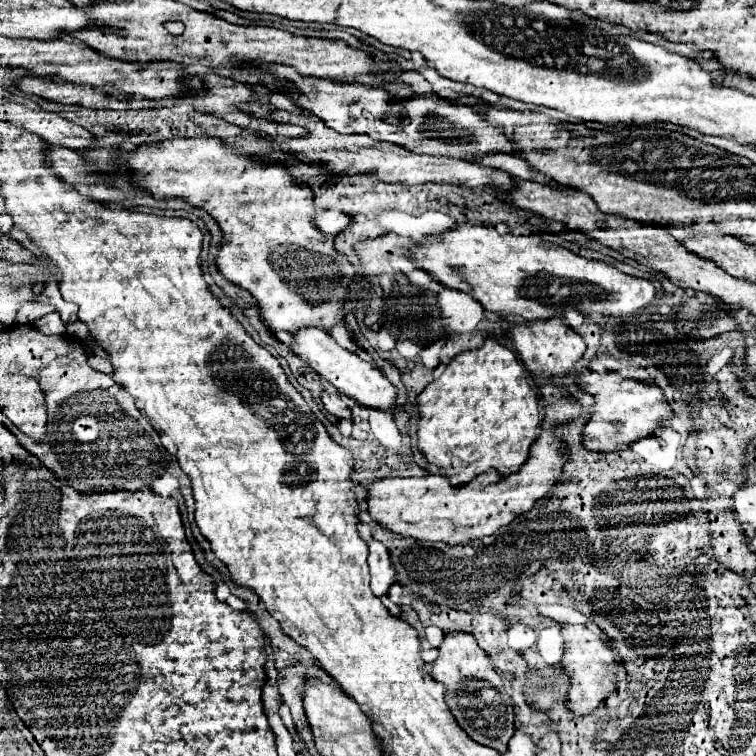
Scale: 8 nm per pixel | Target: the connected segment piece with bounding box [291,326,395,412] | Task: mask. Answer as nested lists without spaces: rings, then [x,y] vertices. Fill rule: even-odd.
[[[299,328],[293,334],[293,346],[295,346],[295,354],[307,362],[321,378],[329,380],[341,394],[357,400],[359,404],[367,406],[367,408],[375,408],[375,410],[387,410],[393,412],[395,410],[395,386],[383,376],[383,372],[371,364],[369,360],[361,358],[359,354],[353,354],[345,348],[341,348],[327,332],[323,332],[321,328]]]

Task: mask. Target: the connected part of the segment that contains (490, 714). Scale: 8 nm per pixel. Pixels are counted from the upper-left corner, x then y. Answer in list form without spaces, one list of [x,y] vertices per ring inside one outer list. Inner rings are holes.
[[[463,632],[447,634],[439,648],[439,658],[433,662],[433,678],[447,686],[447,706],[465,732],[475,742],[505,754],[507,744],[515,734],[513,704],[505,692],[501,676],[493,670],[491,660],[487,660],[487,654],[479,648],[479,644],[475,644],[475,638]]]

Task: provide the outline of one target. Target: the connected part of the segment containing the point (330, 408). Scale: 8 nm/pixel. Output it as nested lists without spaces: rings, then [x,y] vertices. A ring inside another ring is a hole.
[[[323,392],[321,394],[321,402],[325,406],[325,410],[337,418],[347,418],[351,416],[351,410],[349,406],[345,404],[345,400],[341,400],[339,394],[329,394],[329,392]]]

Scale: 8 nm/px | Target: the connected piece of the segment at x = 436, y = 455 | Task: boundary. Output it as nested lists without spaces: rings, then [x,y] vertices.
[[[487,338],[479,350],[455,356],[443,374],[417,396],[417,412],[417,448],[427,462],[439,466],[443,476],[451,480],[451,486],[463,486],[473,476],[491,468],[495,468],[499,476],[517,472],[527,462],[529,448],[541,434],[539,396],[529,384],[517,354],[509,346],[499,344],[495,338]]]

